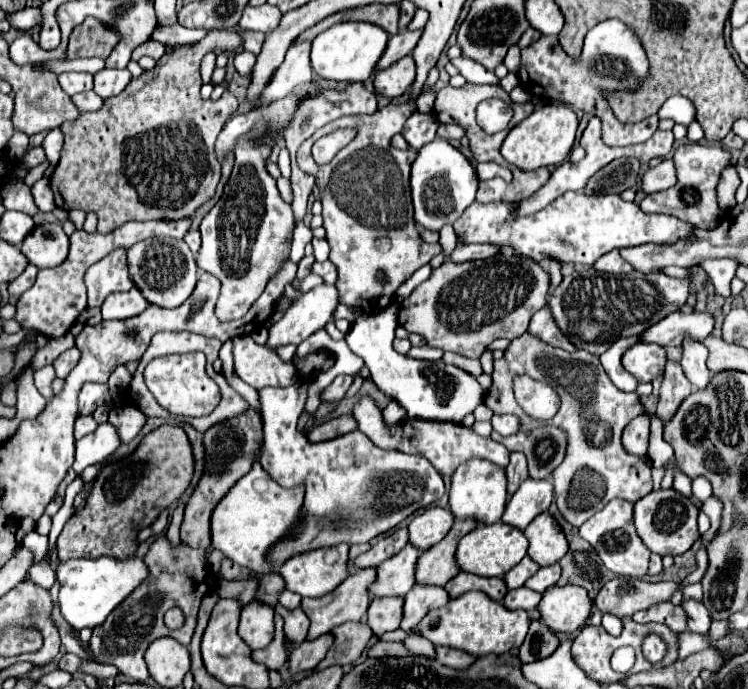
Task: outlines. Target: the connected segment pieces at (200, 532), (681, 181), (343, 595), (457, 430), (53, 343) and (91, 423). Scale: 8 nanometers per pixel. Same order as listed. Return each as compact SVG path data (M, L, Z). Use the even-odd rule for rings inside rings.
M250 409L242 417L218 423L204 433L206 471L184 509L184 519L182 519L182 527L180 527L180 539L184 545L188 545L192 549L210 547L210 529L208 529L210 527L210 513L216 507L216 503L224 497L224 493L228 493L228 489L242 475L246 475L250 471L260 439L262 439L262 421L254 409Z
M686 143L686 145L678 145L674 151L674 165L676 165L676 175L678 181L672 189L666 191L658 191L652 195L646 195L640 203L640 209L644 213L668 213L668 215L676 215L682 221L688 221L696 227L702 229L714 229L720 219L722 219L722 211L718 207L716 201L716 187L720 181L720 173L730 167L730 151L724 147L716 147L716 143L706 145L706 143Z
M372 567L370 569L356 569L332 593L324 595L324 597L318 597L318 599L302 599L300 607L310 619L310 629L308 629L306 641L312 641L312 639L332 631L336 625L342 625L346 621L360 621L364 617L368 605L370 605L370 595L368 595L366 587L374 581L374 577L376 577L376 569L372 569Z
M362 395L356 401L356 405L352 409L352 417L358 423L358 429L362 433L366 433L382 449L396 449L402 453L424 455L442 475L448 475L448 477L452 477L452 473L458 469L460 463L470 461L470 459L486 459L486 461L492 461L492 463L502 465L502 467L508 465L510 451L502 443L496 443L494 439L480 437L478 433L474 433L472 427L438 423L438 421L412 421L412 419L388 425L384 421L382 409L378 407L378 403L370 395Z
M66 333L60 339L50 339L50 343L46 347L42 347L42 349L36 351L36 355L34 355L32 363L30 363L30 369L32 371L38 371L38 369L42 369L46 365L52 365L54 359L60 353L64 353L66 349L70 349L70 347L74 347L74 337L70 333Z
M88 415L88 417L84 417L84 419L82 419L82 417L76 417L76 427L74 427L74 437L76 437L76 441L82 439L84 435L92 433L96 427L98 427L98 423L94 421L92 415Z

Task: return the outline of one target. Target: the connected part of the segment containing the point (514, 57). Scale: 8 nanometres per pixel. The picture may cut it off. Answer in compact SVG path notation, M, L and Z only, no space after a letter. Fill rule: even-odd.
M514 45L514 47L508 49L504 65L508 67L508 71L514 71L514 73L520 69L520 49L518 49L518 45Z

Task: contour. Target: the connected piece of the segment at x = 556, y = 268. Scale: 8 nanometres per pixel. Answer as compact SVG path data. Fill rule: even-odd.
M544 259L542 265L550 273L550 277L552 277L552 287L556 287L560 283L560 267L562 267L562 263L556 261L556 259Z

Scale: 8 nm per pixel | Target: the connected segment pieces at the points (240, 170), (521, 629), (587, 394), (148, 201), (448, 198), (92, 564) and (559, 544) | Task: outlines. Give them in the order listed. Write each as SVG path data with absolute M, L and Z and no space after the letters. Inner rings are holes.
M258 123L250 135L238 141L234 151L236 163L228 185L224 187L218 203L200 223L202 247L198 267L222 281L220 299L216 303L216 317L220 321L244 317L252 303L262 295L270 275L280 269L282 259L290 257L294 214L290 205L280 197L276 179L272 179L264 167L270 147L266 149L252 143L260 133L262 127Z
M472 591L448 601L448 605L440 609L431 610L418 627L434 645L446 645L462 649L474 657L484 657L490 653L506 653L512 647L520 647L528 633L528 625L530 617L526 611L508 611L502 603L488 599L488 595Z
M524 333L508 345L502 359L494 361L492 377L494 385L484 401L494 413L516 415L520 419L520 433L530 433L532 429L540 427L540 423L556 425L558 429L564 429L564 433L568 433L566 457L552 473L556 505L568 523L580 527L594 515L594 511L600 511L608 501L622 497L626 501L636 503L652 491L652 477L650 469L646 467L646 461L624 453L620 443L622 429L634 417L644 415L646 409L636 391L624 393L616 389L616 385L612 385L596 355L580 349L568 353ZM518 375L528 375L536 381L544 381L560 395L562 405L552 419L534 421L526 417L526 413L516 403L512 391L512 381ZM604 427L610 429L606 431Z
M234 29L208 31L208 35L198 43L178 45L172 51L166 51L156 61L154 69L132 79L124 93L106 99L100 111L84 113L76 121L60 125L64 133L64 149L50 177L56 207L64 211L96 211L100 233L110 233L128 221L172 221L190 217L198 207L202 207L214 195L220 181L220 163L216 163L214 141L226 121L236 113L238 101L230 91L224 91L218 101L204 101L200 97L200 61L210 51L230 53L242 45L244 41Z
M436 137L432 143L424 145L418 151L416 161L412 163L410 187L412 187L416 225L428 231L440 231L444 225L452 225L474 201L478 189L478 177L470 161L458 149L454 149L446 139Z
M136 553L126 559L70 559L58 563L56 577L60 583L58 607L64 619L74 629L94 629L106 621L106 617L124 601L124 597L128 597L144 579L148 579L148 567L144 565L144 557L138 557Z
M548 511L540 513L540 517L536 517L532 525L528 525L524 535L530 541L530 547L528 547L530 559L542 567L558 563L568 551L568 541L560 525Z

